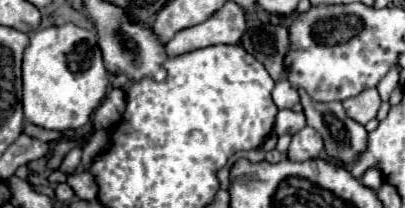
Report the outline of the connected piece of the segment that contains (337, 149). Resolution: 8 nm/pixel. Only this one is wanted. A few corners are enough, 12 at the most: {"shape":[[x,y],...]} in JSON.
{"shape":[[298,94],[308,126],[324,138],[328,158],[354,162],[368,136],[342,102]]}

